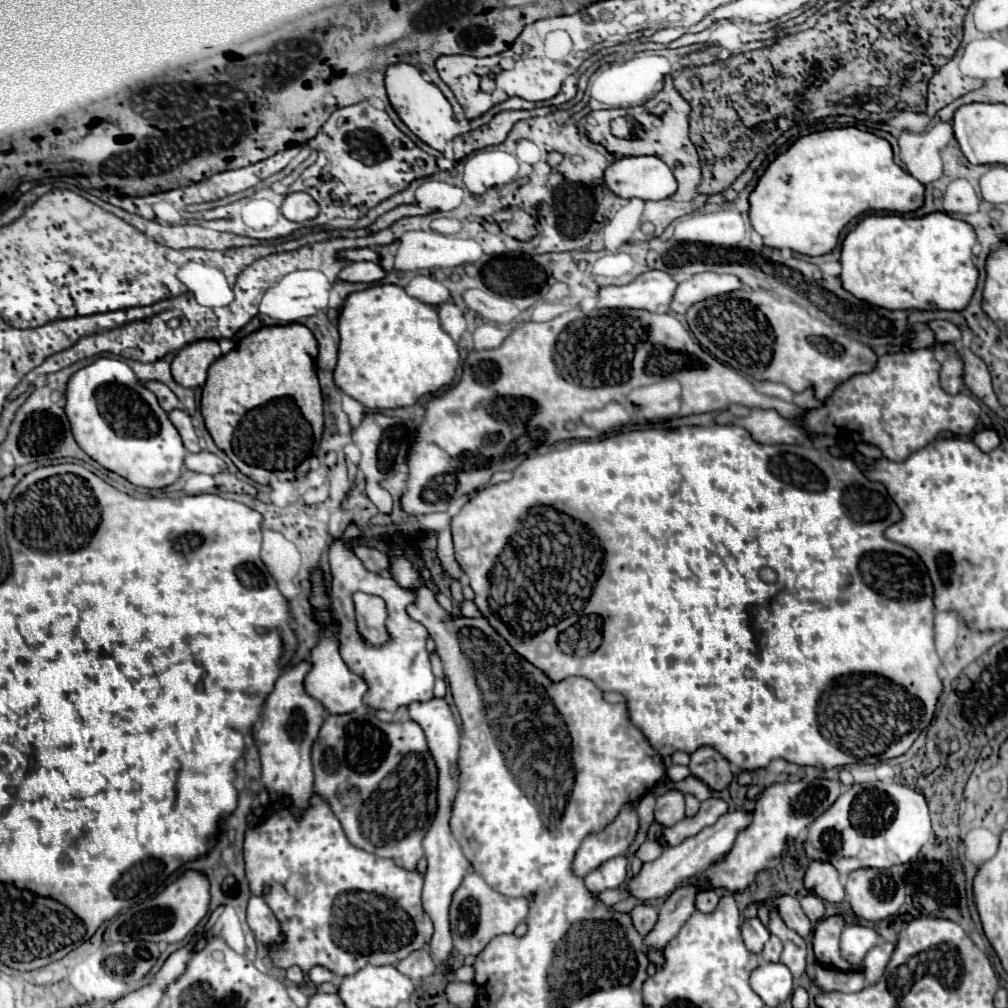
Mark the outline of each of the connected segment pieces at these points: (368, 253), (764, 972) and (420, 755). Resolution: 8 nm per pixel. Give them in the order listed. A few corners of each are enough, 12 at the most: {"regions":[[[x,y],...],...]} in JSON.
{"regions":[[[371,247],[349,249],[343,253],[349,261],[379,261],[379,253]],[[763,961],[751,973],[751,987],[769,1007],[793,993],[791,971]],[[327,715],[315,793],[415,871],[437,765],[415,721]]]}

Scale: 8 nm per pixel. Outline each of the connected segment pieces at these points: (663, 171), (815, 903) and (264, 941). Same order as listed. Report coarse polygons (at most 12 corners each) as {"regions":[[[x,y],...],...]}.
{"regions":[[[623,157],[605,185],[623,199],[661,201],[677,191],[659,157]],[[815,893],[801,897],[801,909],[811,923],[825,917],[823,899]],[[251,897],[247,923],[263,947],[285,941],[263,897]]]}

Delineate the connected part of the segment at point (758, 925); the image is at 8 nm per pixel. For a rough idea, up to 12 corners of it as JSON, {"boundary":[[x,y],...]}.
{"boundary":[[757,917],[741,925],[745,947],[761,953],[769,939],[767,927]]}

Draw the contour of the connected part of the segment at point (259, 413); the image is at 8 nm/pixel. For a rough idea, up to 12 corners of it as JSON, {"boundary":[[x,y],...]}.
{"boundary":[[261,327],[221,355],[205,425],[259,485],[317,455],[317,341]]}

